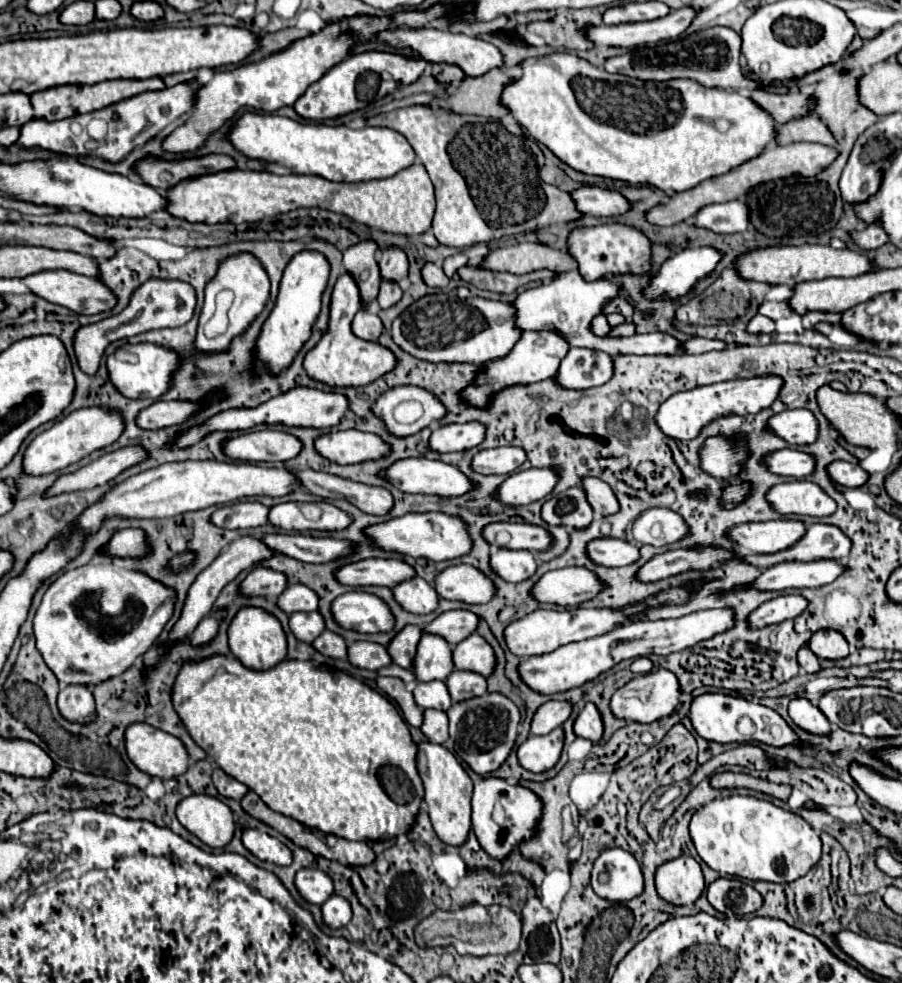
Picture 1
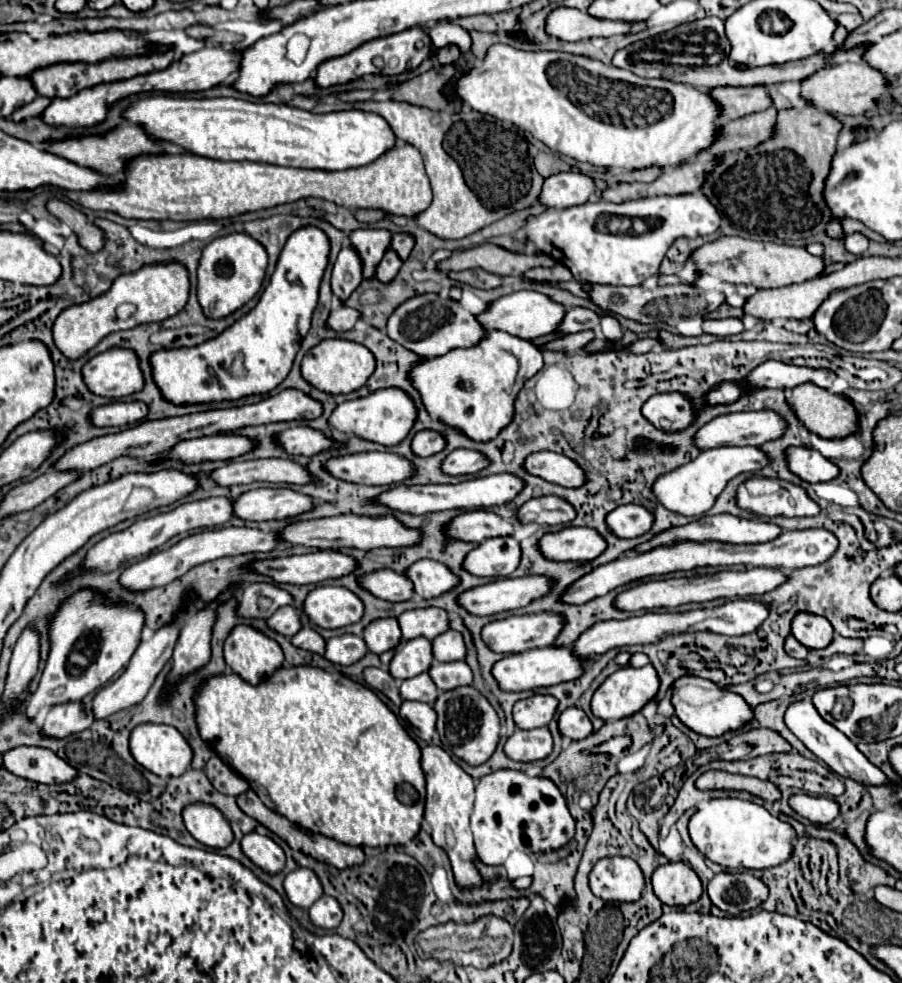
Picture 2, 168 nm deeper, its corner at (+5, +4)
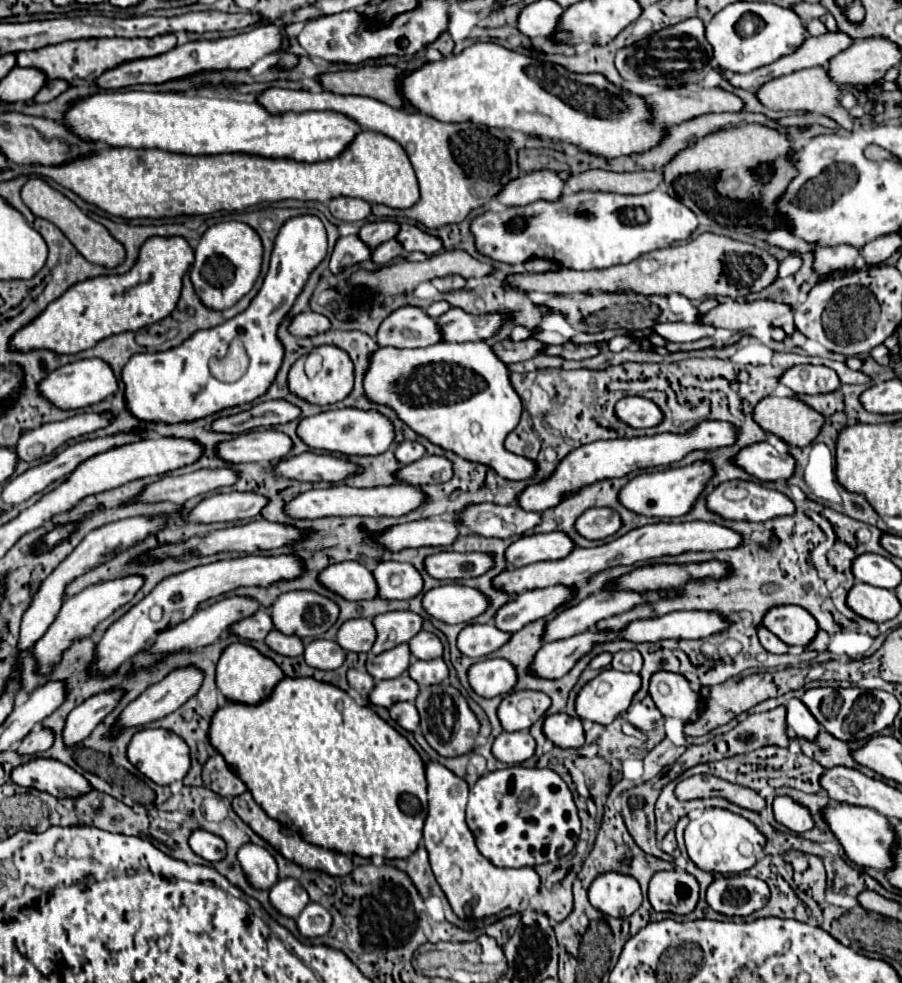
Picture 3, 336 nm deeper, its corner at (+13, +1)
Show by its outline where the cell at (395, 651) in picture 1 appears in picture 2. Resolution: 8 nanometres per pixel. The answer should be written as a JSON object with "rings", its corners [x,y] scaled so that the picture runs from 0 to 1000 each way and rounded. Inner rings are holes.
{"rings":[[[438,629],[416,631],[402,641],[402,651],[409,663],[425,665],[429,661],[438,661],[445,655],[445,639]]]}

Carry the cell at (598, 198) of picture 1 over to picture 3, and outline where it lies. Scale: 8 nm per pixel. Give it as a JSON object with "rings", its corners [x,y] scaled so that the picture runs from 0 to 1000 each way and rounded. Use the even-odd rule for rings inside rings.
{"rings":[[[609,172],[591,174],[591,176],[580,176],[569,186],[562,186],[555,190],[551,196],[551,204],[558,209],[586,209],[591,204],[604,202],[604,204],[615,204],[620,202],[624,194],[624,182],[618,180],[618,176]]]}

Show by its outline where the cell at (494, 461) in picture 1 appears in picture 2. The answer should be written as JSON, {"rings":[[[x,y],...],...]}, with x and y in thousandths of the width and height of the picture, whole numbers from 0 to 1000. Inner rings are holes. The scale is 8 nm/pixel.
{"rings":[[[502,458],[493,468],[491,468],[491,480],[493,482],[504,482],[504,484],[518,484],[518,482],[529,482],[535,476],[540,476],[544,468],[529,460],[529,458]]]}

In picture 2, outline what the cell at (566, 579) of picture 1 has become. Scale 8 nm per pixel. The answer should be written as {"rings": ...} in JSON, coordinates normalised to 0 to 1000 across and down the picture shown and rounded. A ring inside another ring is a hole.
{"rings":[[[609,586],[558,588],[538,596],[529,596],[509,606],[509,614],[529,627],[544,627],[560,621],[571,621],[611,602],[615,590]]]}

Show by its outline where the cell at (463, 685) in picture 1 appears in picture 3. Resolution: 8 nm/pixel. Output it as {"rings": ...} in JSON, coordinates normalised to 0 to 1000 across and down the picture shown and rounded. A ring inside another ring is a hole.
{"rings":[[[458,670],[451,685],[467,699],[482,697],[482,695],[489,695],[491,691],[496,691],[496,677],[491,674],[491,670],[478,670],[478,672]]]}

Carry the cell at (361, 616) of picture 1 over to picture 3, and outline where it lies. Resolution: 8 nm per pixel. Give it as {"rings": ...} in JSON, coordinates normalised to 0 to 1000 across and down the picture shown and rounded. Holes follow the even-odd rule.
{"rings":[[[320,601],[300,615],[303,638],[316,646],[351,648],[360,644],[376,626],[376,617],[347,601]]]}

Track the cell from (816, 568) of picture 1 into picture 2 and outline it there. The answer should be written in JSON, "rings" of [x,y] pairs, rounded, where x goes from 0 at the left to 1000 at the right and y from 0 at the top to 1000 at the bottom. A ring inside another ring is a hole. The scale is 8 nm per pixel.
{"rings":[[[828,578],[824,582],[802,580],[788,586],[766,586],[766,588],[744,588],[744,590],[724,590],[708,596],[702,596],[688,602],[682,610],[684,619],[688,621],[722,621],[722,619],[751,619],[764,612],[784,612],[790,608],[826,608],[826,606],[844,606],[855,602],[857,598],[870,592],[873,582],[866,578]]]}

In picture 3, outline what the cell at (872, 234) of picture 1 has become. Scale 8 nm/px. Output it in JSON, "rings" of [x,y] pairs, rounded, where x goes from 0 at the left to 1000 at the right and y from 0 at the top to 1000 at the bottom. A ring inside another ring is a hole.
{"rings":[[[928,249],[928,251],[908,251],[901,259],[901,276],[906,280],[919,280],[928,276],[937,276],[948,272],[952,261],[952,253],[946,249]]]}

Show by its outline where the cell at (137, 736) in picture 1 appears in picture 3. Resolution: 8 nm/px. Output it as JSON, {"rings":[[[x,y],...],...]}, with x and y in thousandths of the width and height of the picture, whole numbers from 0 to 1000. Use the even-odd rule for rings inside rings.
{"rings":[[[156,742],[147,748],[143,762],[141,762],[143,774],[170,797],[174,799],[190,799],[194,795],[203,795],[212,780],[212,770],[210,770],[210,760],[207,756],[194,748],[192,744],[185,742]]]}

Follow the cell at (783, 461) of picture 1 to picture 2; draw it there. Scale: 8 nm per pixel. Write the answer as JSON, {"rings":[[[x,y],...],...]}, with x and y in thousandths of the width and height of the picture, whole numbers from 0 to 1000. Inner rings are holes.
{"rings":[[[835,454],[790,456],[790,458],[777,460],[768,470],[751,476],[737,484],[731,484],[726,488],[724,498],[726,498],[728,509],[739,519],[746,519],[757,525],[779,525],[793,513],[793,507],[799,503],[799,498],[804,496],[804,492],[810,486],[815,486],[817,482],[824,482],[824,480],[837,480],[839,476],[848,476],[848,474],[853,474],[853,464],[848,464],[848,460],[844,460],[844,456],[835,456]]]}

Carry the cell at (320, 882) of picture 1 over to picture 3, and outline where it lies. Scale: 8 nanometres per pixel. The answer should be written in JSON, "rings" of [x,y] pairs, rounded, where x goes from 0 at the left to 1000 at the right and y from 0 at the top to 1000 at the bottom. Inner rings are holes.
{"rings":[[[309,894],[298,906],[300,921],[316,933],[329,933],[343,919],[340,906],[327,894]]]}

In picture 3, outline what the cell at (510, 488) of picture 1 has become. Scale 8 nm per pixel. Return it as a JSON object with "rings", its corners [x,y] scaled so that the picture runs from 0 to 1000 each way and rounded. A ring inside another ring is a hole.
{"rings":[[[438,491],[431,495],[414,495],[414,497],[394,497],[387,493],[371,493],[363,497],[345,497],[320,512],[316,512],[314,520],[323,528],[354,528],[354,526],[391,526],[391,524],[431,524],[442,526],[458,518],[462,518],[471,510],[471,504],[465,495],[456,495],[449,491]]]}

